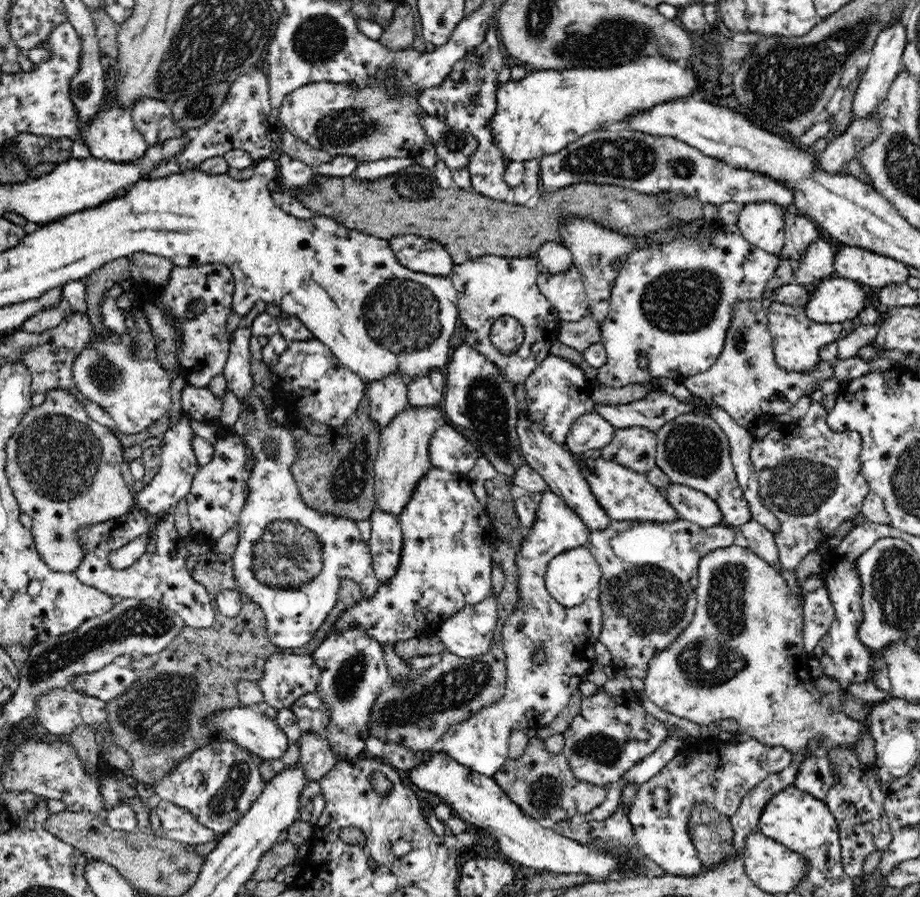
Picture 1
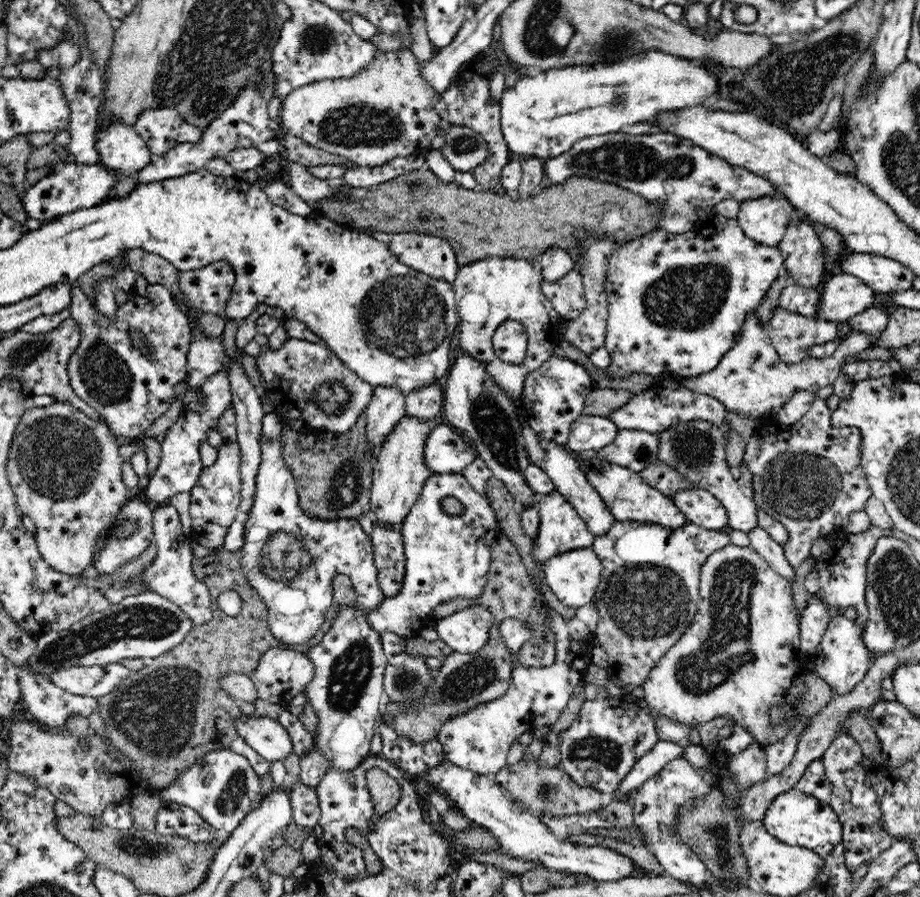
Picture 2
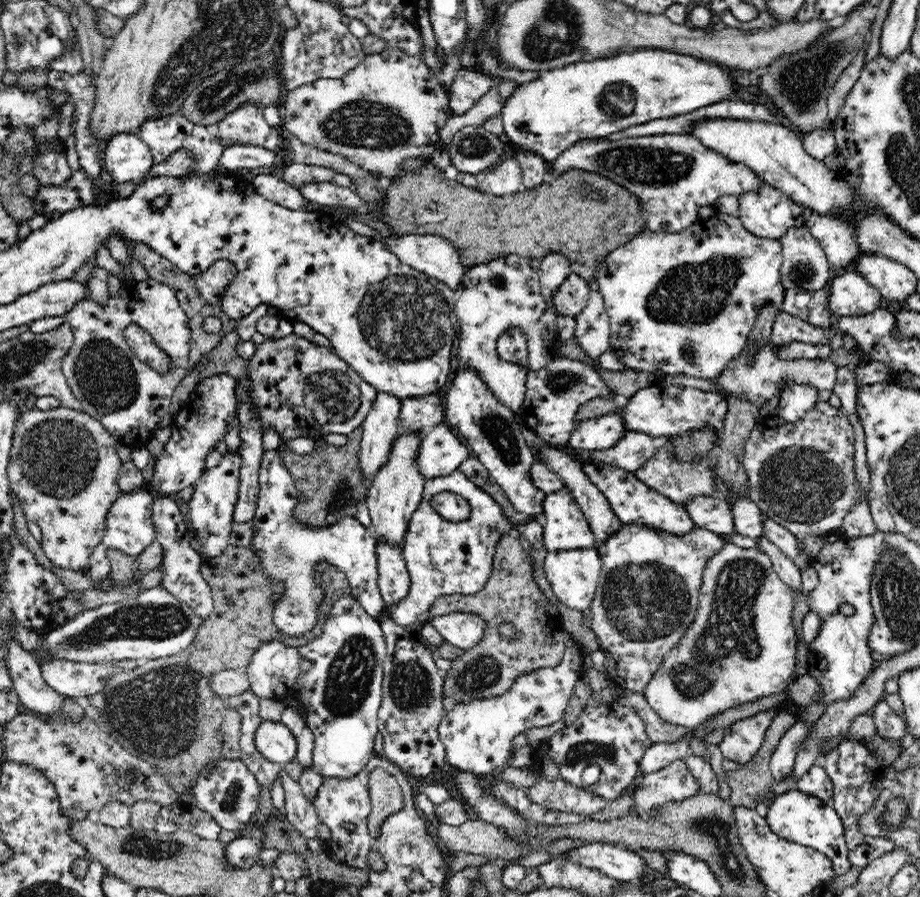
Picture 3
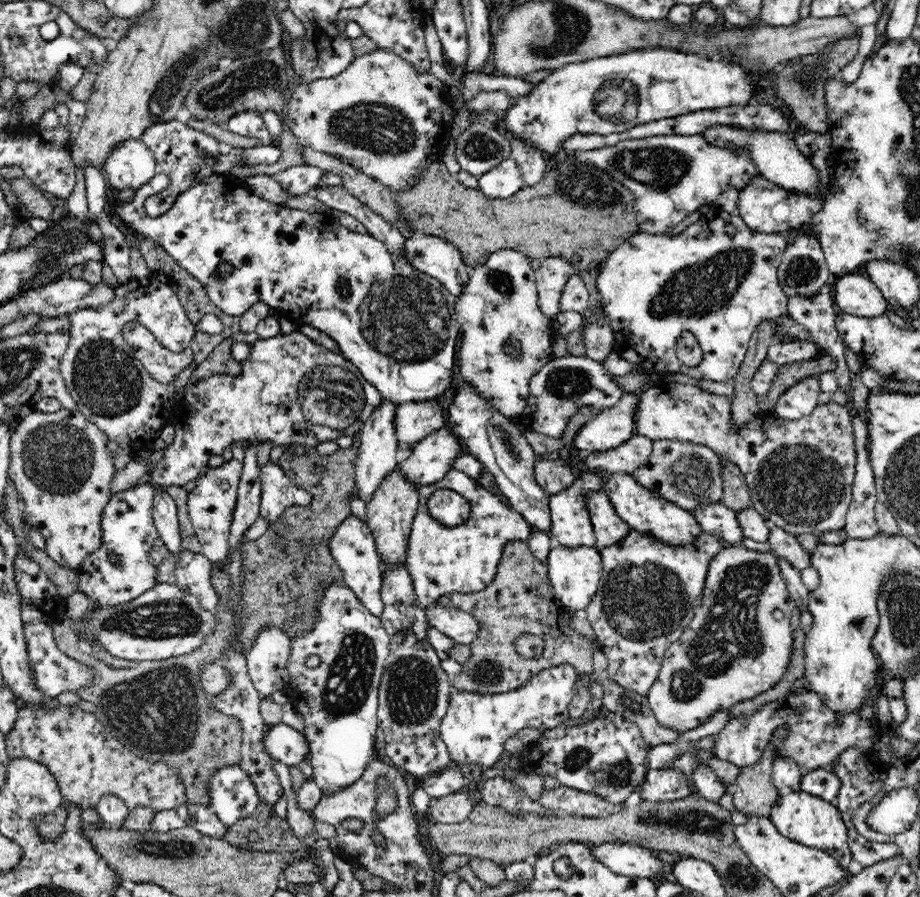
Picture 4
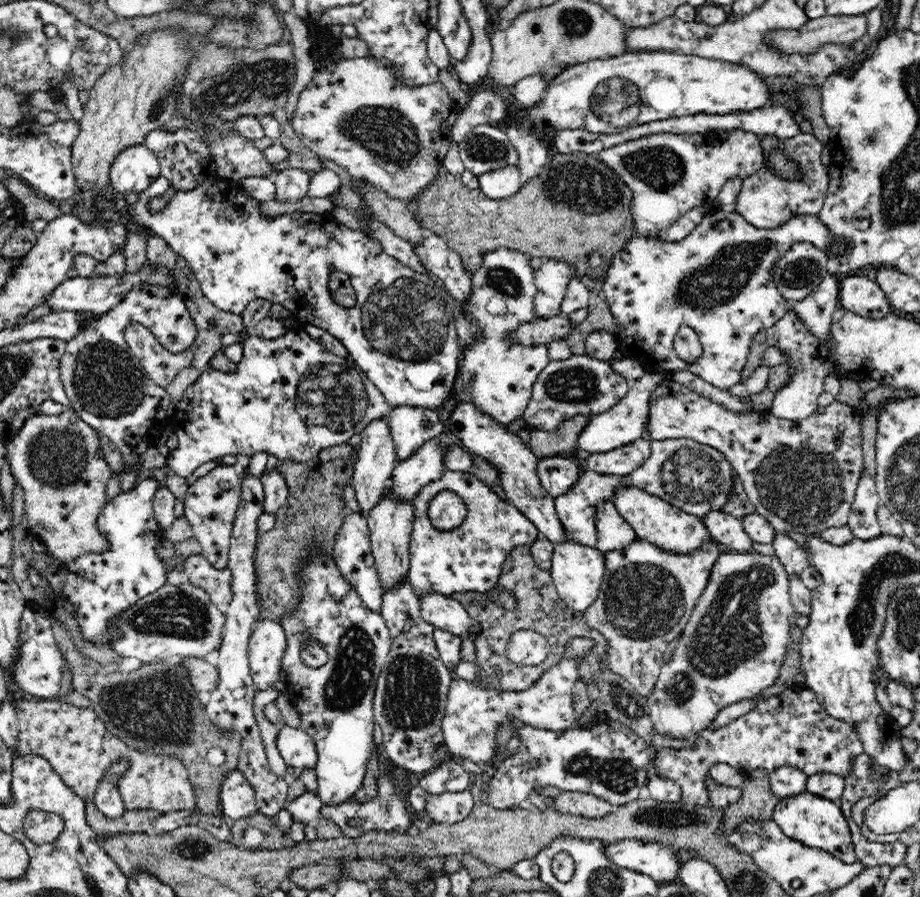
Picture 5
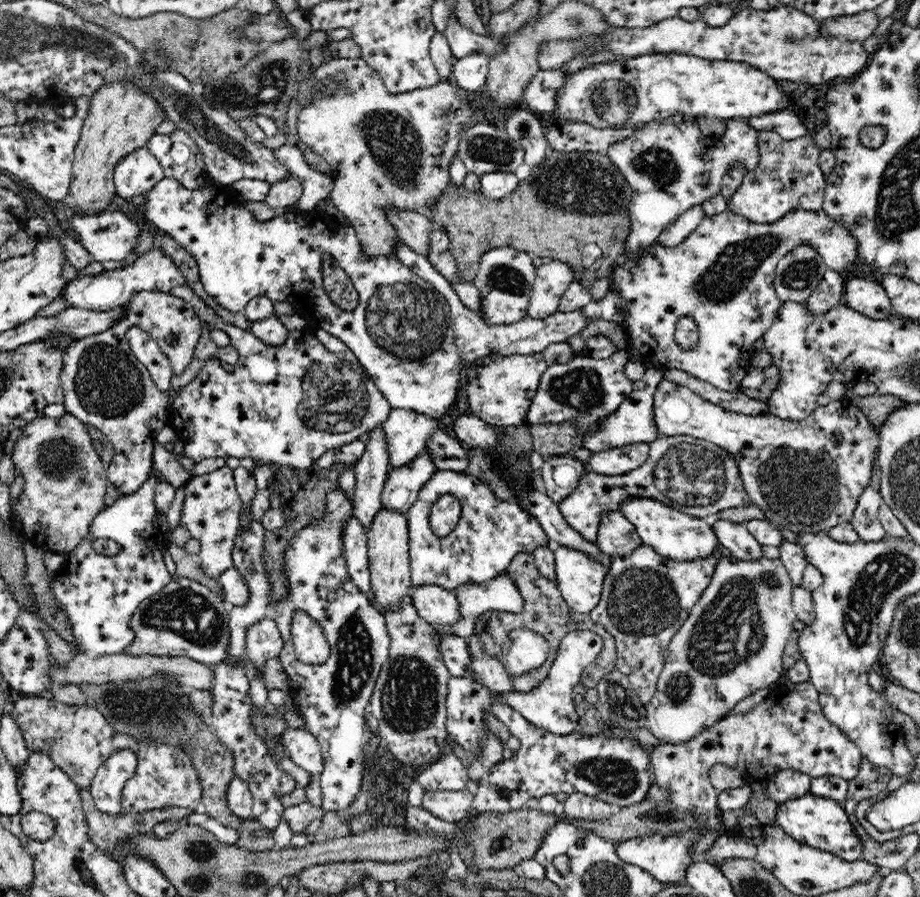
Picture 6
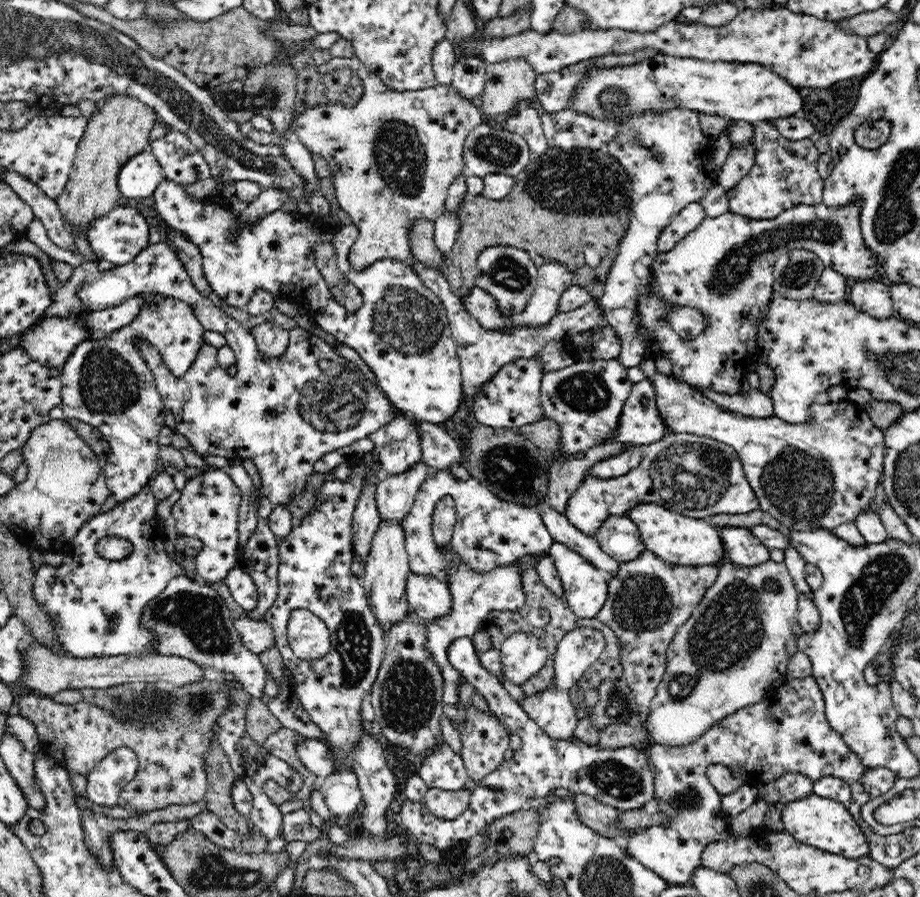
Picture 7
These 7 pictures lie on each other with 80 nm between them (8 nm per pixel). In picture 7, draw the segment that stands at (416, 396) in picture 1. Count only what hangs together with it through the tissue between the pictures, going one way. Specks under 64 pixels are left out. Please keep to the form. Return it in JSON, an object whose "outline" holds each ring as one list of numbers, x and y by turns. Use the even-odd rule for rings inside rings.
{"outline":[[396,413,389,423,386,423,382,428,368,436,375,444,374,451,380,457,384,476,402,474,402,472,410,470,412,466,416,466,418,462,422,461,423,455,420,446,420,435,418,435,417,428,415,428,417,422,418,420,414,416]]}

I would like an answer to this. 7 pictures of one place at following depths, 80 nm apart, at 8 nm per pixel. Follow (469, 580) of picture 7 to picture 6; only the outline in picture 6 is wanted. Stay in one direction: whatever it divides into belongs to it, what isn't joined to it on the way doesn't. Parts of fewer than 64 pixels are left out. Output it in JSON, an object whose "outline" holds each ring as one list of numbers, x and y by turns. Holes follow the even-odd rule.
{"outline":[[502,572,500,576,484,582,484,584,464,584,460,588,456,588,453,591,456,599,459,603,459,610,461,619,456,624,442,624,436,626,436,645,441,643,441,638,448,633,448,635,461,636,462,638,468,638,475,634,475,622,488,611,504,611,506,613,519,614,523,610,524,600,521,598,518,587,512,582,512,579]]}

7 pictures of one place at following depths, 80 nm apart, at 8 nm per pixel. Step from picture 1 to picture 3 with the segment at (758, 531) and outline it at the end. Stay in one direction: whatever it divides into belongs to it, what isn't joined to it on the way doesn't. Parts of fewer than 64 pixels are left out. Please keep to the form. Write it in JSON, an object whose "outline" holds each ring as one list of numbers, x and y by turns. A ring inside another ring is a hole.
{"outline":[[760,536,755,540,758,549,766,556,769,556,773,569,776,574,784,581,794,592,803,591,802,588,802,569,792,560,786,556,784,552,780,551,768,538]]}

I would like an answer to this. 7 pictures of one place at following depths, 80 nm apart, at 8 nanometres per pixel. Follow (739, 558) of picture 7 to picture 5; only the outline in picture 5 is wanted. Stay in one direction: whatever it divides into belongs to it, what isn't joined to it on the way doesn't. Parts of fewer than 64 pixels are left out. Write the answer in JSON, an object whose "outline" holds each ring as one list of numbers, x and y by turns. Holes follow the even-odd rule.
{"outline":[[722,509,712,510,706,516,700,518,712,540,718,543,726,551,738,553,752,553,752,539,746,534,741,519,725,514]]}

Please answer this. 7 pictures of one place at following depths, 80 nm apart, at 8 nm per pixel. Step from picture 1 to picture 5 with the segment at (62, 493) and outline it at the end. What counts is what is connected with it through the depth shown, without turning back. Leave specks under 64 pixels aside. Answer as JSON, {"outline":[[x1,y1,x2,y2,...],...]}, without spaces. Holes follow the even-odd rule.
{"outline":[[66,408,57,415,38,412,29,416,6,446,12,475,24,489,28,529,60,564,76,560,82,554,100,554,110,549,110,543,97,530,96,522,107,504,106,485,114,476,102,455,99,435,96,428,84,422,74,409]]}

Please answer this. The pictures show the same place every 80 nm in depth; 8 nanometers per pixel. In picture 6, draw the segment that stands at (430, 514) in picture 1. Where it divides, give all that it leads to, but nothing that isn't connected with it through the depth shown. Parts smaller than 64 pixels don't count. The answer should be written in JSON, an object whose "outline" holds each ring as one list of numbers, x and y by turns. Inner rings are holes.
{"outline":[[437,471,420,490,407,517,411,586,435,584,453,592,468,582,484,584,505,572,519,552,532,553,540,546,553,546,540,522,528,511,522,510,515,500,499,500,488,485,466,472],[445,494,454,495,460,501,463,512,455,530,440,540,431,530,429,517,432,506]]}

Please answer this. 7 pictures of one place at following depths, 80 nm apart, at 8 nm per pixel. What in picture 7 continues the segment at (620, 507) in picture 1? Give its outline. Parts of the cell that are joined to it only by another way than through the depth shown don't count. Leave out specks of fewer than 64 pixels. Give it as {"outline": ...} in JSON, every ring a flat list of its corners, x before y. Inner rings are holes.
{"outline":[[638,504,630,510,630,517,638,527,641,540,647,550,664,562,675,565,720,565,725,557,724,542,718,528,709,526,704,519,690,518,667,510,656,504]]}

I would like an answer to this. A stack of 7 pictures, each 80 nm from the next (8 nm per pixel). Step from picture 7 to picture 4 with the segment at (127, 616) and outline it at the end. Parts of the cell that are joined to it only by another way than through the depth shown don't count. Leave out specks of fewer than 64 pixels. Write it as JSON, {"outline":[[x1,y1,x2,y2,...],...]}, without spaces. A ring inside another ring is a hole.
{"outline":[[146,479,138,486,134,486,131,490,113,494,112,499,104,508,101,522,101,530,103,531,103,542,100,548,96,549,92,554,84,558,84,562,80,562,80,566,74,569,79,576,78,591,84,592,94,602,94,608,86,614,94,614,100,608,112,608,112,606,120,604,128,604,132,600,136,600,142,596,147,590,160,583,156,580,156,566,151,563,149,555,155,540,159,538,156,526,153,521,153,499,154,488,150,480],[115,552,119,556,121,563,114,565,108,559,108,553]]}

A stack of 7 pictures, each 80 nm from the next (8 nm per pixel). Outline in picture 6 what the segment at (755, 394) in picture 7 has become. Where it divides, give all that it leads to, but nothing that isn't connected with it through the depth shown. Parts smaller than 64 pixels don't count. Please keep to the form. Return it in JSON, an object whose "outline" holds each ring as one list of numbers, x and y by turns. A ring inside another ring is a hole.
{"outline":[[665,369,663,371,663,378,666,380,689,388,692,392,721,406,724,410,752,416,769,414,768,401,764,402,752,399,752,397,748,396,747,392,740,390,726,392,725,390,720,390,714,387,714,385,704,382,704,380,700,380,696,376,692,376,692,374,682,370]]}

